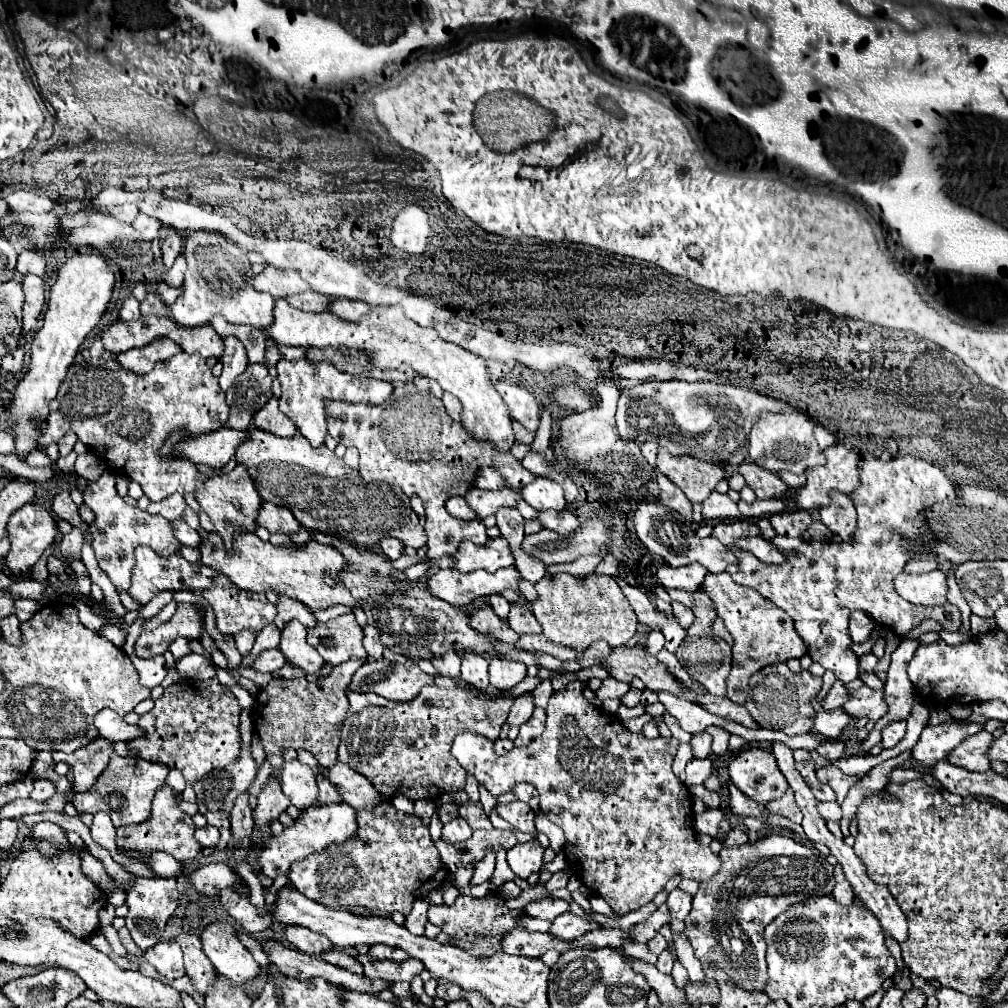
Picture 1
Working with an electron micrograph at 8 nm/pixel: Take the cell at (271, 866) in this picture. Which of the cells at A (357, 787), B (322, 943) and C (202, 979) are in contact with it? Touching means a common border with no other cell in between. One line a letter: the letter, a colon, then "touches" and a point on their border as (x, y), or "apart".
A: touches (349, 805)
B: apart
C: apart

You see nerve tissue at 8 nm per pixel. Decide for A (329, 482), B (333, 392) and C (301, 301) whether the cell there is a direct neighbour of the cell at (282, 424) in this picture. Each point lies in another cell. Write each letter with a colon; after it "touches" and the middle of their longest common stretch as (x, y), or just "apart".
A: touches (273, 433)
B: touches (288, 417)
C: apart

